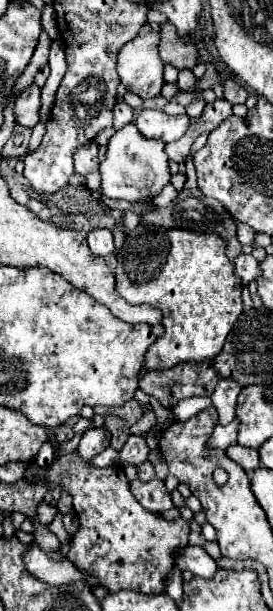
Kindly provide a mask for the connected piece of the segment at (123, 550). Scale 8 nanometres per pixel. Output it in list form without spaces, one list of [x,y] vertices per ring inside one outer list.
[[[70,453],[70,455],[62,457],[58,463],[60,465],[54,465],[54,473],[52,475],[48,473],[48,477],[64,477],[62,485],[72,495],[74,511],[76,511],[76,517],[80,521],[80,527],[70,541],[70,551],[68,551],[66,557],[78,569],[84,569],[90,575],[98,577],[100,583],[104,587],[108,587],[112,593],[122,591],[122,589],[140,591],[140,593],[146,593],[146,595],[164,593],[164,579],[174,567],[174,553],[180,547],[188,545],[190,525],[184,519],[166,521],[164,517],[142,509],[138,505],[138,501],[134,501],[134,495],[130,493],[124,469],[118,467],[118,465],[104,467],[104,469],[92,467],[92,465],[86,465],[86,461],[78,459],[76,453]]]

